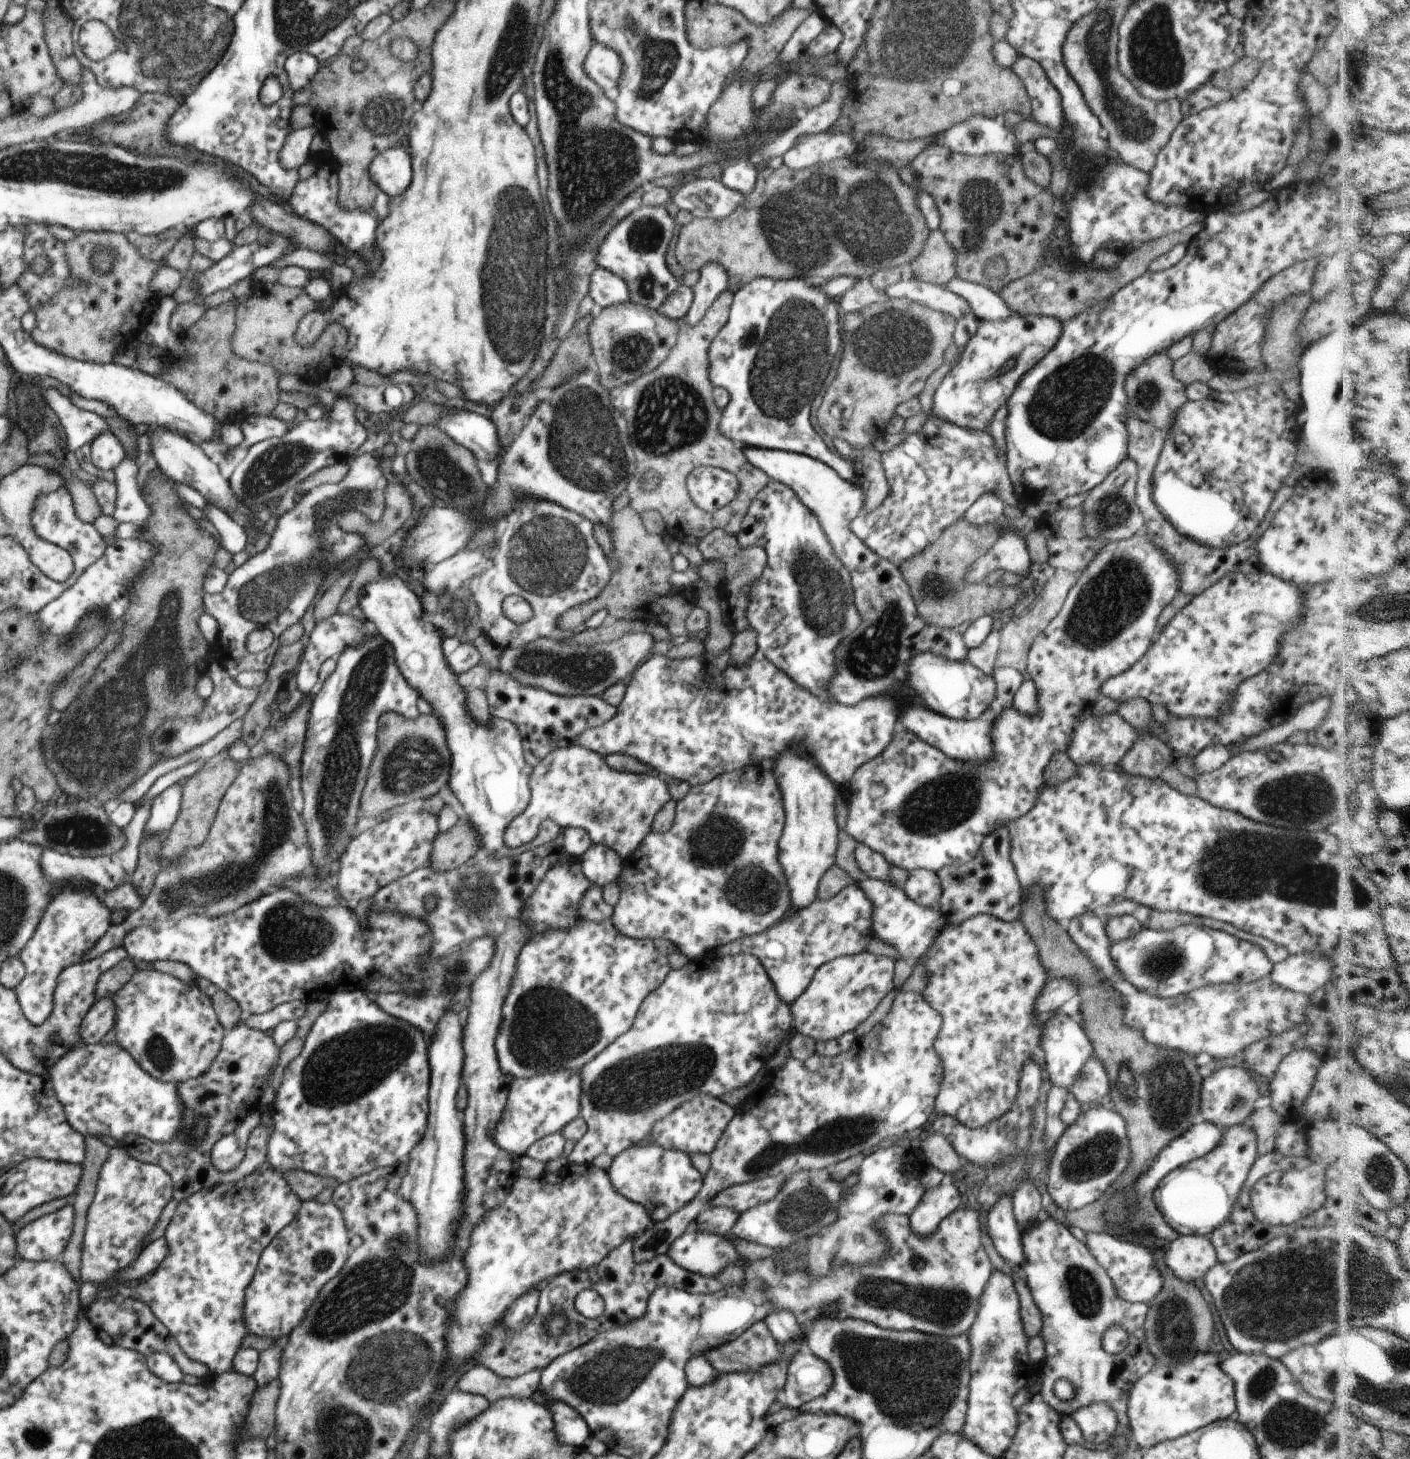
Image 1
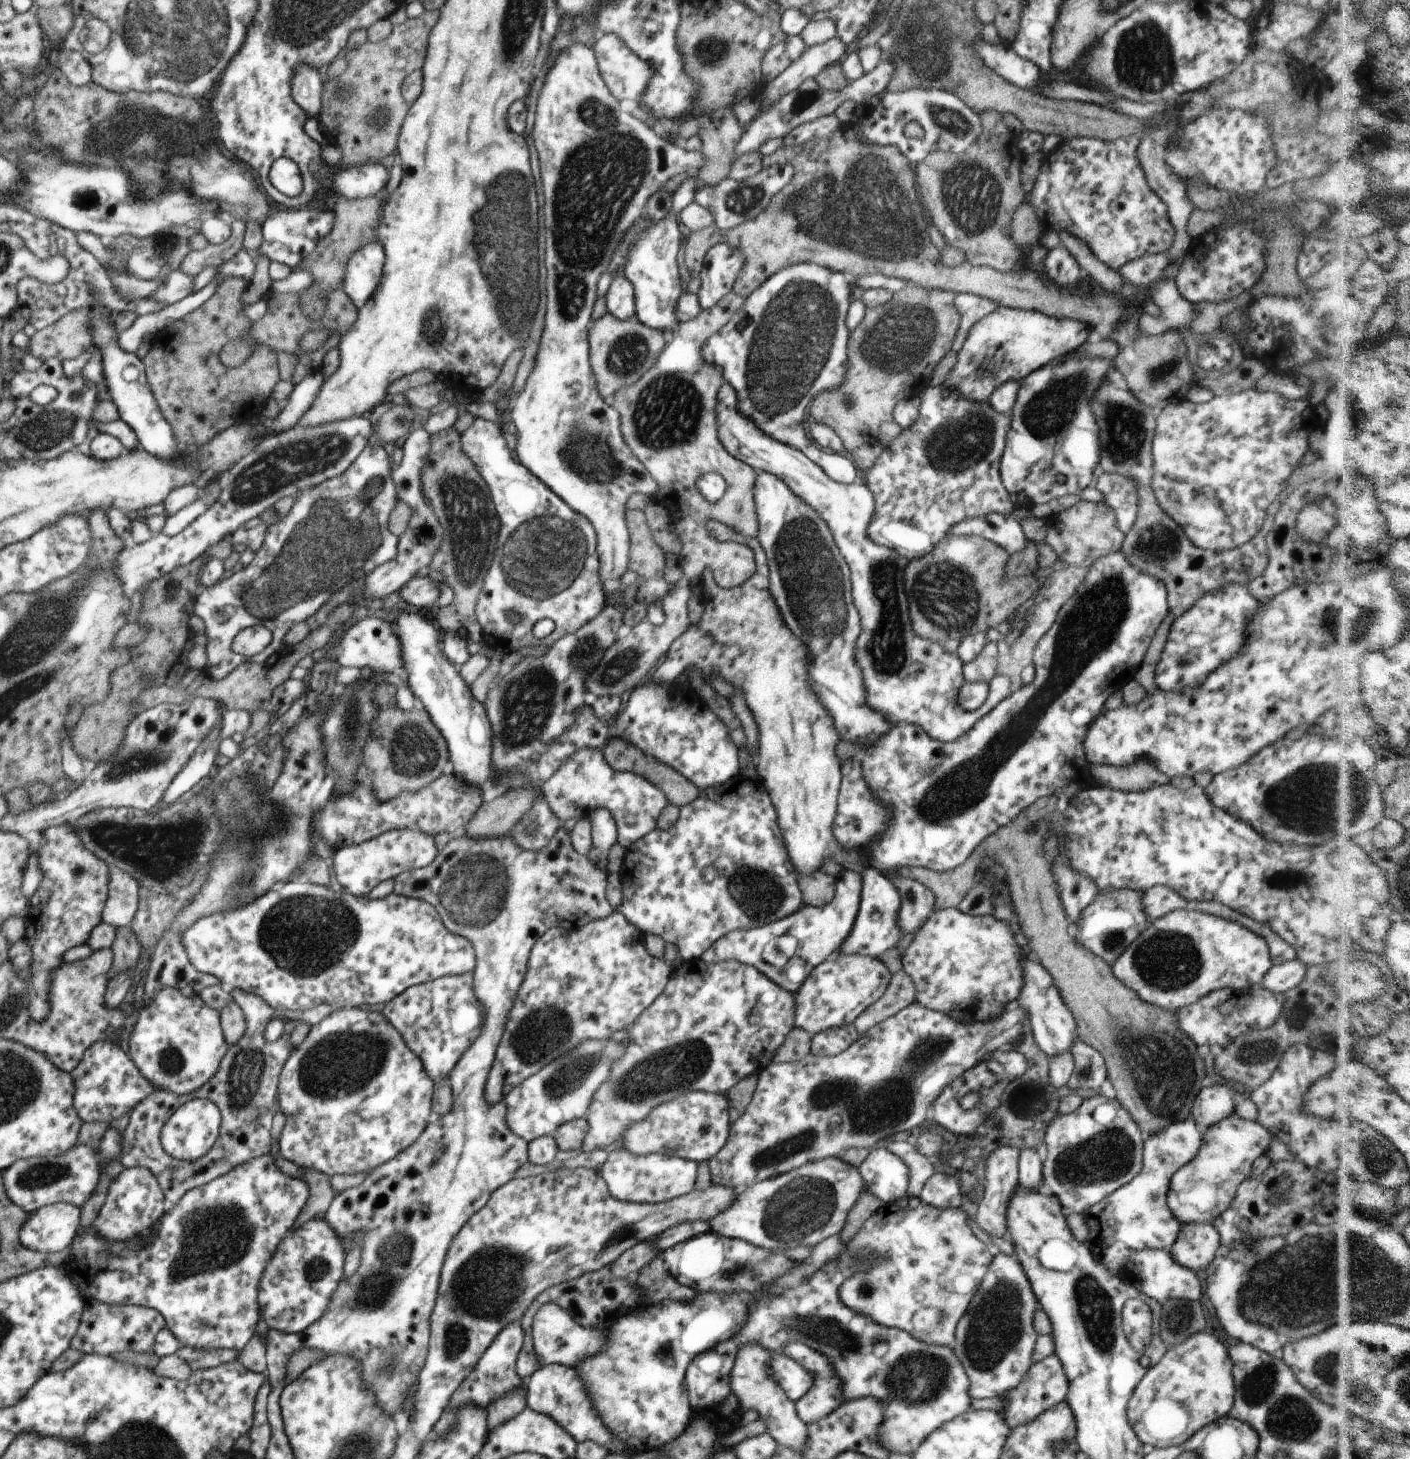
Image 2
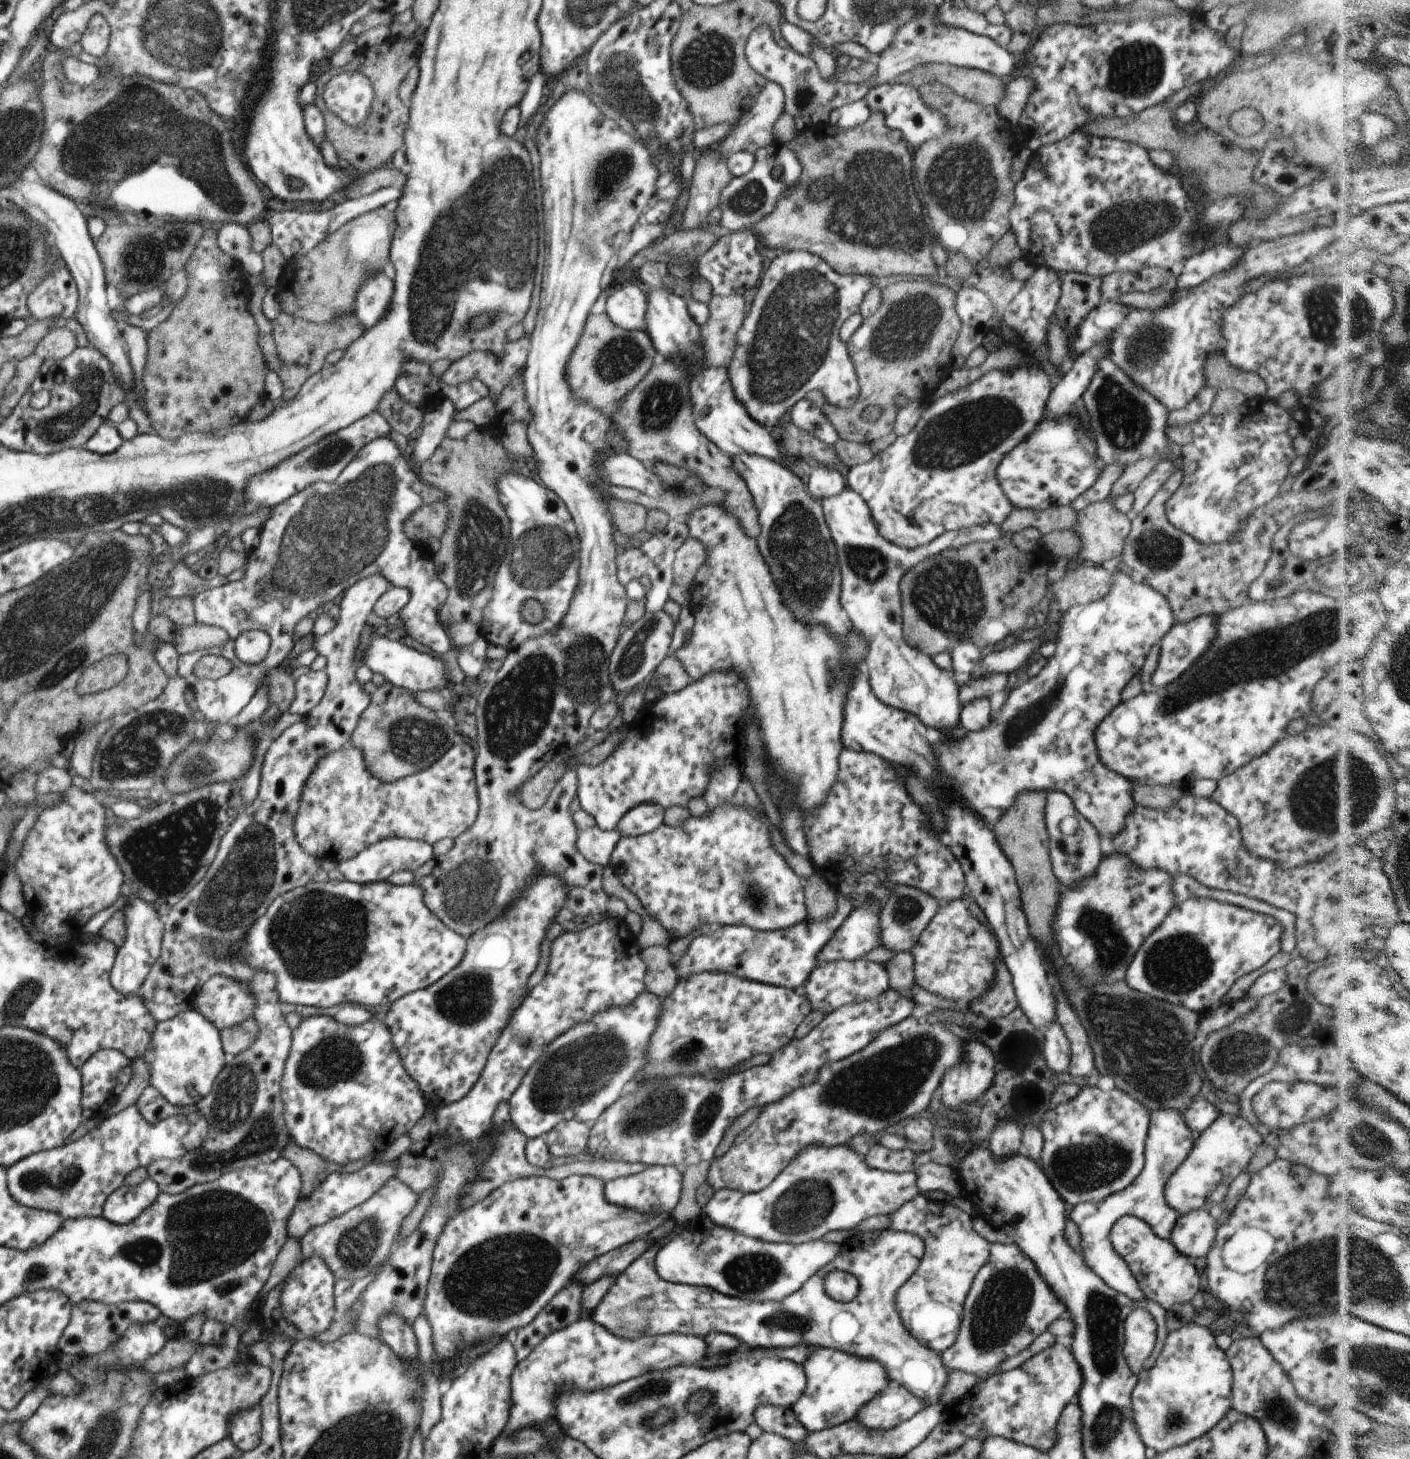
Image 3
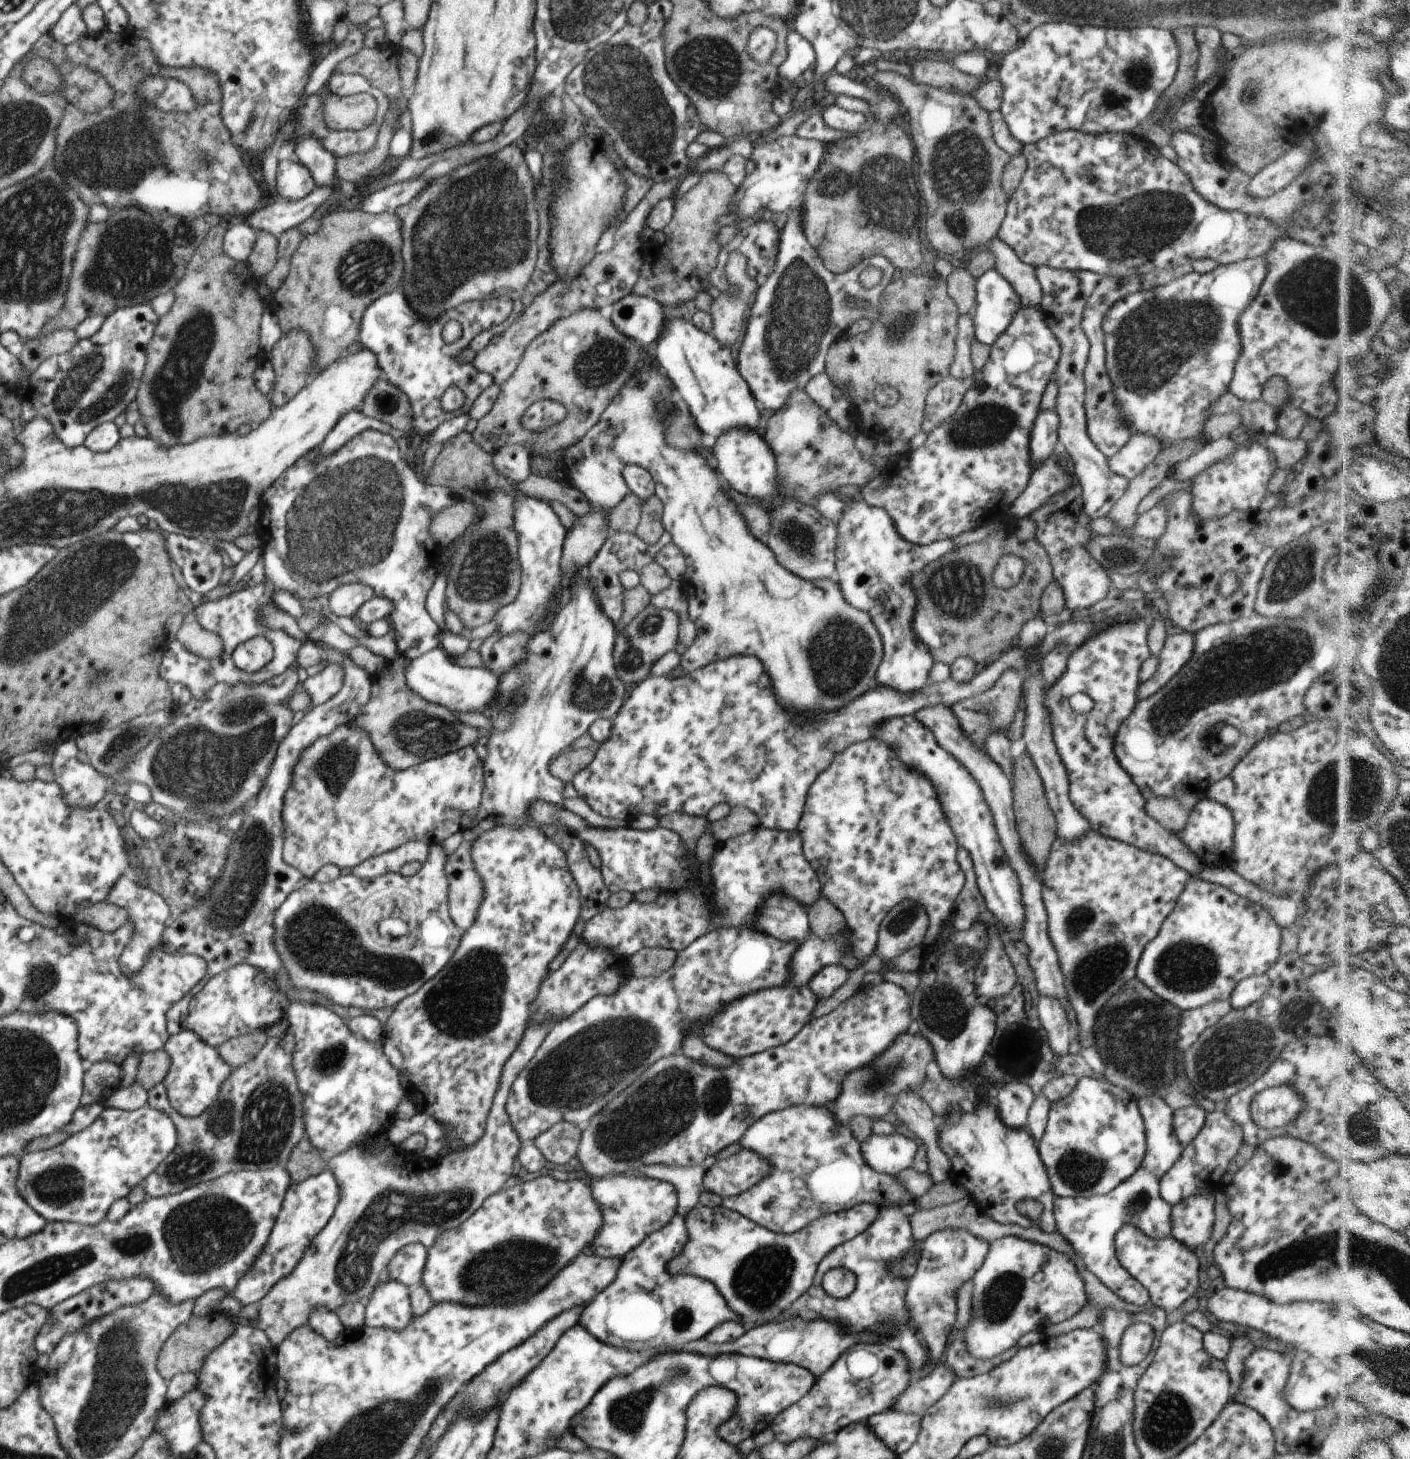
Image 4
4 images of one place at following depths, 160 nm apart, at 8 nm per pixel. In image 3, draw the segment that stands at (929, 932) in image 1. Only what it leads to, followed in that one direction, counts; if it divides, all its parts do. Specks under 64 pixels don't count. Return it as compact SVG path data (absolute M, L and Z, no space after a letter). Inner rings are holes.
M870 899L859 909L853 909L817 951L817 964L860 959L866 952L879 946L880 910L881 905Z

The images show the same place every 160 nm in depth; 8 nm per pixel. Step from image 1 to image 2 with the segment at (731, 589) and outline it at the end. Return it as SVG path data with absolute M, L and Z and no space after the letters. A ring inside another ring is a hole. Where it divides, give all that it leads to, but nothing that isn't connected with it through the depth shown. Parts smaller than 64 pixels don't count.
M706 520L704 527L706 534L715 540L738 542L745 544L753 552L755 571L739 586L724 589L714 583L712 572L703 570L700 580L699 599L702 604L702 613L698 621L689 625L683 634L680 634L665 653L665 660L655 668L655 672L645 678L645 681L654 681L665 687L673 684L676 676L684 673L687 668L697 668L702 674L704 682L711 674L728 682L734 689L741 690L741 696L751 710L751 716L759 730L759 750L757 750L756 773L763 780L763 786L773 802L776 822L782 835L782 842L786 849L790 864L797 876L812 875L820 870L822 862L831 857L843 868L851 869L857 874L867 866L867 860L858 850L844 851L835 842L832 835L832 822L836 811L836 798L840 785L839 764L833 754L837 744L837 732L833 728L831 716L825 712L817 696L813 694L807 678L807 656L809 650L803 642L797 642L795 636L783 626L783 620L775 608L773 598L767 592L767 563L766 556L756 537L743 537L728 526L717 521Z

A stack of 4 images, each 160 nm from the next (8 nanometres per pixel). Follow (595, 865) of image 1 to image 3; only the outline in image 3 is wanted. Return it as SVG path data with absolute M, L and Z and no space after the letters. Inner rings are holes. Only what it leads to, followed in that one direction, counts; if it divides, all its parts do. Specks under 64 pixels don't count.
M732 670L708 672L677 692L662 694L658 700L653 699L638 710L627 726L626 735L604 761L595 766L579 765L575 768L575 796L580 808L593 818L601 830L610 831L616 828L621 816L641 803L655 803L664 810L670 806L687 807L692 799L702 798L713 771L725 765L734 765L739 770L741 756L747 752L745 724L751 716L751 698L743 679Z

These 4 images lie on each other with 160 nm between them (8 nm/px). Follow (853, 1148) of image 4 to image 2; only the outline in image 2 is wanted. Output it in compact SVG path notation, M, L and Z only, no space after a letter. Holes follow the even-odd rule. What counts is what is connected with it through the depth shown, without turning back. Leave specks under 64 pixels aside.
M838 1156L822 1161L807 1162L801 1167L779 1174L737 1190L733 1202L709 1220L709 1228L719 1236L740 1239L755 1247L766 1250L813 1246L829 1236L837 1235L844 1226L847 1213L853 1208L859 1195L866 1191L866 1182L861 1178L858 1167L843 1162Z

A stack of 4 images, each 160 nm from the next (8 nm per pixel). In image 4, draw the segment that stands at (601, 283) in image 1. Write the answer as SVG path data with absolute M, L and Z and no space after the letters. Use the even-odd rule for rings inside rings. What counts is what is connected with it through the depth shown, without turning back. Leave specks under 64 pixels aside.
M632 292L612 304L610 321L619 332L641 346L649 346L656 340L664 326L660 303Z

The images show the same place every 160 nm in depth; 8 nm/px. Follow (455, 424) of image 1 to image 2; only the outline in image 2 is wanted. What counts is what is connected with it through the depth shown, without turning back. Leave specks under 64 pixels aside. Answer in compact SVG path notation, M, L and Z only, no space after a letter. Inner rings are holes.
M475 417L473 423L459 436L463 452L476 466L477 472L488 486L500 522L494 557L486 572L474 615L480 624L483 644L491 650L504 653L525 651L525 648L532 646L548 647L561 637L574 633L584 622L600 613L604 605L604 593L598 582L594 528L585 517L571 510L548 486L535 478L516 458L511 458L502 433L503 428L499 422ZM507 614L519 616L519 622L510 622ZM542 618L549 618L554 626L546 637L537 639L530 629Z

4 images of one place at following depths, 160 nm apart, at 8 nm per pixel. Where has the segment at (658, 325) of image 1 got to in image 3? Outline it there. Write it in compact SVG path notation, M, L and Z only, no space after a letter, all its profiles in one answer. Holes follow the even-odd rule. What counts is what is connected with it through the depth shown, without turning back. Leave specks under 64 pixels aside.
M589 313L567 359L564 379L575 399L603 412L647 374L655 353L645 331L626 331L613 324L605 313Z

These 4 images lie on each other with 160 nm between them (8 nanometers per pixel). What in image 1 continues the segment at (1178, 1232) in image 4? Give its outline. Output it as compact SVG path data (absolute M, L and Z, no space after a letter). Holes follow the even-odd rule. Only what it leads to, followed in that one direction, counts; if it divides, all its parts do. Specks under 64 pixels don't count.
M1175 1235L1161 1258L1169 1274L1188 1283L1203 1277L1215 1261L1215 1249L1205 1235Z

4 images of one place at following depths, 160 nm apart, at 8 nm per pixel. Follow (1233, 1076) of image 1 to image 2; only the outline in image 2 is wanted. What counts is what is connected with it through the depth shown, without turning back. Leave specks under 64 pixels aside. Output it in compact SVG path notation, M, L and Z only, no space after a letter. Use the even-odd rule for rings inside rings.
M1223 1084L1202 1088L1192 1102L1189 1118L1201 1130L1217 1124L1234 1112L1234 1094Z

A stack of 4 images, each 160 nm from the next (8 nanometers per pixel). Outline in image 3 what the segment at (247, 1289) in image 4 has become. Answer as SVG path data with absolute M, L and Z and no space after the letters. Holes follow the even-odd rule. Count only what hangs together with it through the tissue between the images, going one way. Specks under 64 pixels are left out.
M393 1161L372 1162L351 1173L331 1171L306 1197L297 1199L285 1221L286 1236L295 1241L300 1240L309 1229L325 1224L329 1219L369 1198L369 1195L395 1174L396 1166Z

